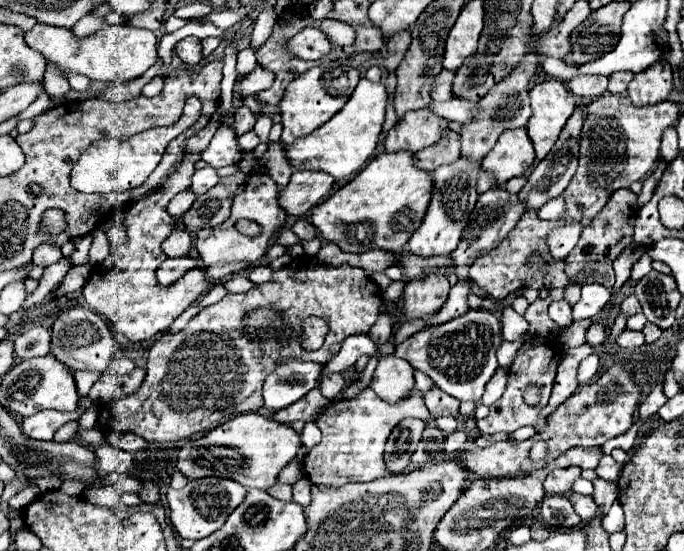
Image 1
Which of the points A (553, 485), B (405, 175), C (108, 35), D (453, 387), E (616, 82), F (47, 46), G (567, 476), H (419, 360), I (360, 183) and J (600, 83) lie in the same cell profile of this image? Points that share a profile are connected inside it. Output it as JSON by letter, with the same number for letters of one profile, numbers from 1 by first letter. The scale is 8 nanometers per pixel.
{"A":1,"B":2,"C":3,"D":4,"E":5,"F":3,"G":1,"H":4,"I":2,"J":6}

